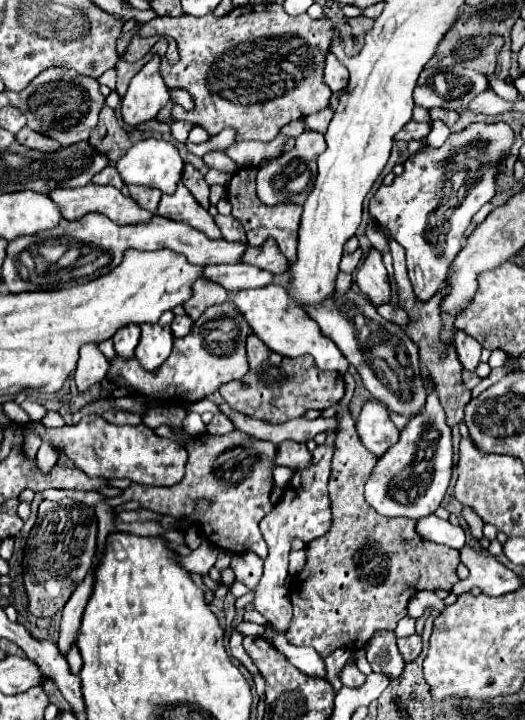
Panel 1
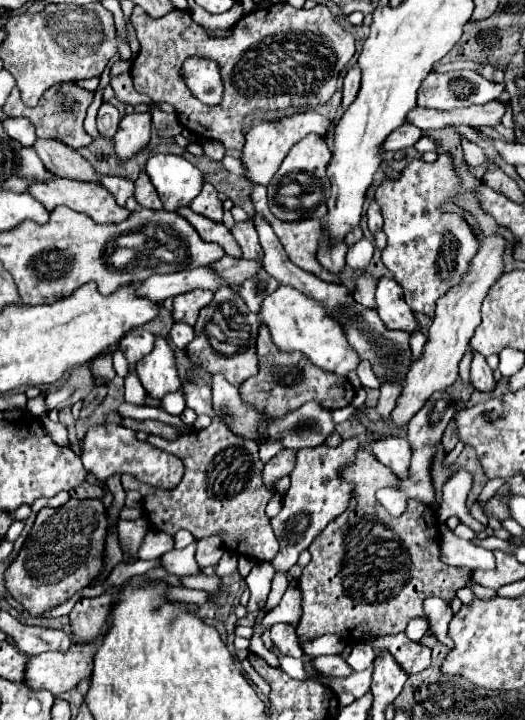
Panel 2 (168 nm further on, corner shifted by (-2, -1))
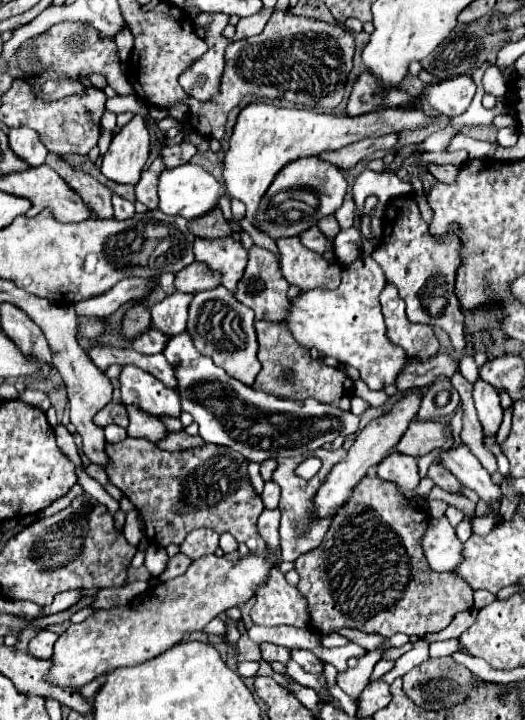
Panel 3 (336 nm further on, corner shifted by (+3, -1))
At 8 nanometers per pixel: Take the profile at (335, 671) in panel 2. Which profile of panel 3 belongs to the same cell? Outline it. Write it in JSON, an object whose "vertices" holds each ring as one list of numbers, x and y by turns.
{"vertices":[[292,648,290,654,292,654,292,660,296,660,306,672,322,674,322,664,320,664,320,660,316,658,314,652,310,652,310,650,300,650,300,648]]}

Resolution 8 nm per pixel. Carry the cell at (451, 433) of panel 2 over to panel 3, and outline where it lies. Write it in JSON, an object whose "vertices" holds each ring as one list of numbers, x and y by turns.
{"vertices":[[430,464,428,478,430,478,436,486,440,486,442,490,446,490,446,492,450,492,450,494,458,494,460,488,462,488,460,482,458,482,448,470,442,470,442,466,434,466,434,464]]}

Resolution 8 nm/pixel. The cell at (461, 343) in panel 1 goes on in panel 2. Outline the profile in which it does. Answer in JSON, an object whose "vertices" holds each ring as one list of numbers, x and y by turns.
{"vertices":[[473,352,473,360,471,360,471,384,477,390,493,390,493,386,495,386,493,370,489,368,485,356,479,354,479,352]]}

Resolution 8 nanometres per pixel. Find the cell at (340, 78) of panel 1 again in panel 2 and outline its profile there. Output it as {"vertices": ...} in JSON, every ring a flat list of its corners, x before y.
{"vertices":[[357,66,347,70,345,80,343,80,343,108,347,108,349,102,355,98,355,94,359,92,359,78,361,78,361,74,359,74]]}

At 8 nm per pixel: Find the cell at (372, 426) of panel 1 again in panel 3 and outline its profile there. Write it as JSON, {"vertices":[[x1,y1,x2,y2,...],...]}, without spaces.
{"vertices":[[388,454,376,466,376,474,378,474,378,478,394,482,396,486,408,488,408,490,414,490,420,484,418,460,406,458,404,454]]}

